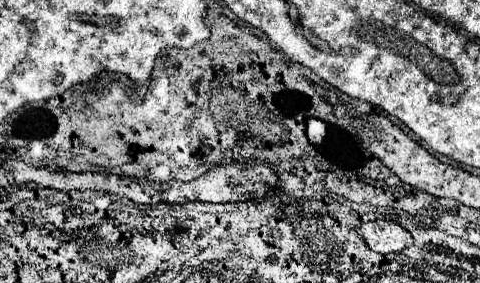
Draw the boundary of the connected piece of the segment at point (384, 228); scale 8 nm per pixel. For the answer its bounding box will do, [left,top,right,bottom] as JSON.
[357,221,412,252]

